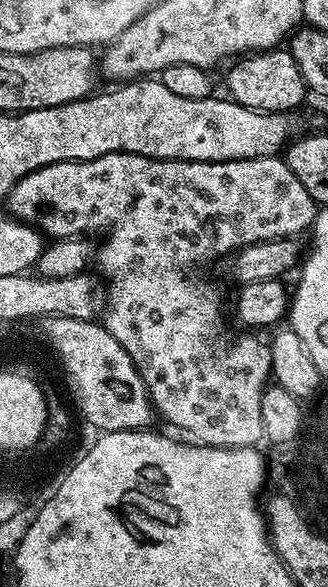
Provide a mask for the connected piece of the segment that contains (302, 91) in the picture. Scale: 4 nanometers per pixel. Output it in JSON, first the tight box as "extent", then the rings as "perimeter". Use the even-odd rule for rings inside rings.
{"extent":[226,49,309,112],"perimeter":[[[272,49],[257,51],[236,58],[227,71],[226,94],[236,103],[258,111],[294,112],[294,107],[304,105],[309,95],[307,83],[301,77],[301,69],[290,50]]]}

